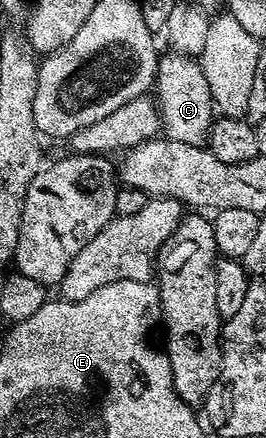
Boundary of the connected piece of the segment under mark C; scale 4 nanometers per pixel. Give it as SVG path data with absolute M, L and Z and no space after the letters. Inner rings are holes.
M177 53L163 54L158 61L156 102L162 116L165 138L181 141L183 145L203 146L210 138L210 126L216 118L216 108L208 80L197 58Z

